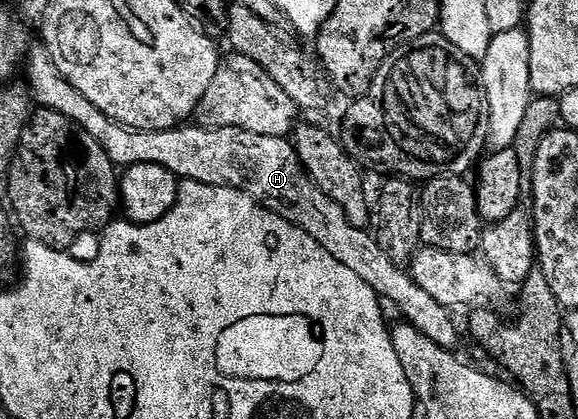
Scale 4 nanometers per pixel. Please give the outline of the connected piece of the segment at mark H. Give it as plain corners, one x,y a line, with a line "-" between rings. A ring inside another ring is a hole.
45,47
38,49
30,56
26,64
25,83
30,95
41,107
51,108
64,118
76,122
89,136
108,154
108,158
116,166
132,164
151,164
164,166
179,181
191,180
204,182
212,186
235,188
254,199
254,203
262,204
272,214
300,226
336,262
344,262
348,270
354,271
383,301
395,304
403,312
405,323
419,328
425,336
432,338
441,348
453,349
458,340
458,332
454,329
451,313
432,294
420,290
413,276
405,267
394,263
384,250
380,250
377,239
367,229
352,226
344,214
344,210
332,198
324,194
316,186
316,182
307,174
306,169
298,161
298,151
289,139
280,136
252,134
239,128
199,128
197,126
179,126
153,132
152,130
135,130
118,124
108,114
100,114
80,90
76,90
62,75
60,70
50,61

